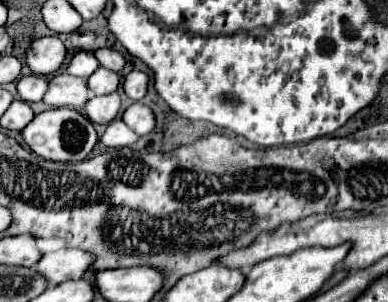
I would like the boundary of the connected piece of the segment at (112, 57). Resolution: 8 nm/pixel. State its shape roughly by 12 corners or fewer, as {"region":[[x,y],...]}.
{"region":[[111,48],[93,52],[101,66],[119,72],[125,66],[123,56]]}

